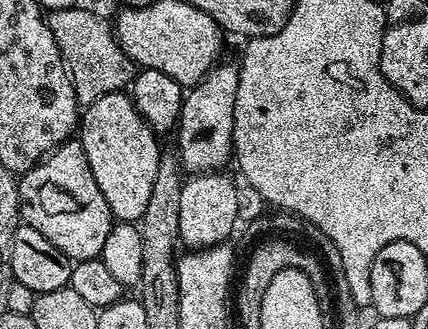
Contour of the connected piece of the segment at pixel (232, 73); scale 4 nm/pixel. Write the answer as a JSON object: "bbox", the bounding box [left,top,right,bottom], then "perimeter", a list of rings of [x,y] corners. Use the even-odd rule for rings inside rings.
{"bbox":[176,62,238,174],"perimeter":[[[219,62],[211,68],[209,74],[204,77],[199,84],[194,85],[185,93],[182,101],[182,113],[178,119],[176,125],[176,133],[178,132],[178,148],[176,147],[176,155],[180,161],[181,167],[190,174],[205,174],[208,172],[216,172],[225,169],[226,163],[231,163],[232,153],[234,150],[234,111],[236,110],[236,86],[238,85],[238,64],[232,62],[232,64],[225,64],[225,62]]]}

